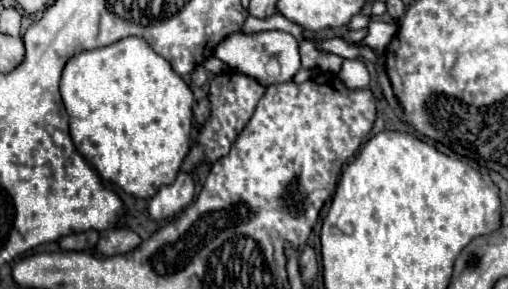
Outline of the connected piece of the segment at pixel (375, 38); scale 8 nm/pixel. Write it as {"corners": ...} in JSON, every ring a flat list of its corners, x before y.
{"corners":[[370,21,366,37,364,37,358,45,360,45,360,47,362,47,362,45,368,45,370,49,376,49,376,51,384,53,386,47,388,47,388,43,392,41,392,37,394,37,396,31,398,31,398,25,394,25,394,23]]}

